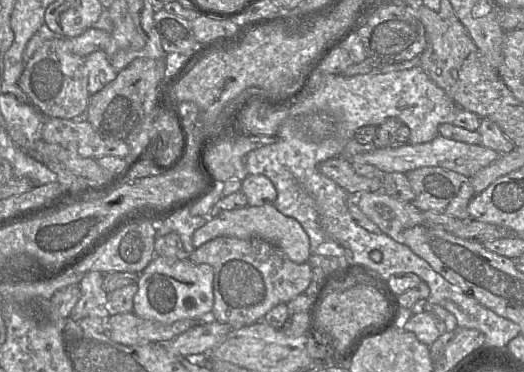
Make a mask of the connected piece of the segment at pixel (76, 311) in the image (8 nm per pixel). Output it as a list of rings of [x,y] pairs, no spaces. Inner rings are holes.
[[[99,271],[82,274],[80,298],[69,317],[73,320],[87,317],[107,320],[112,315],[108,311],[108,293],[104,290],[103,278]]]

